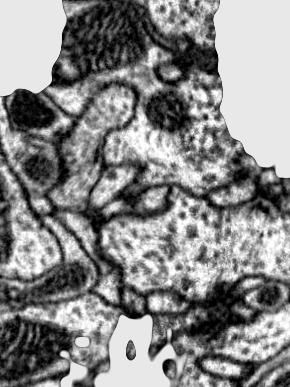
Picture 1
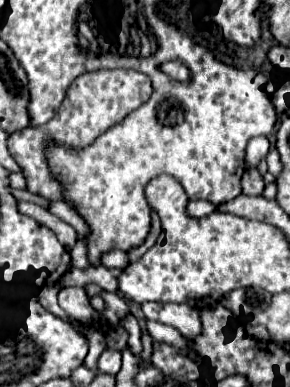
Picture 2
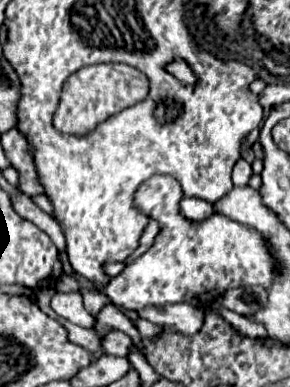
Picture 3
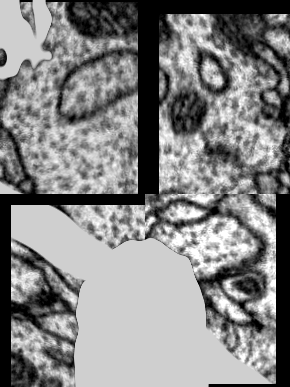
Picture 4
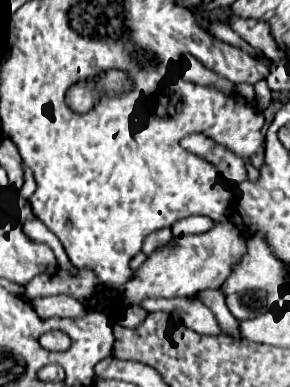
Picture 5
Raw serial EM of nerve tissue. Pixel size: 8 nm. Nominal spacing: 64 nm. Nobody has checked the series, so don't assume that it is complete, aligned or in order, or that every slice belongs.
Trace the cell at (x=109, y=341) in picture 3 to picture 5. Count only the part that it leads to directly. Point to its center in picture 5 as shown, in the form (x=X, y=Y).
(x=226, y=373)

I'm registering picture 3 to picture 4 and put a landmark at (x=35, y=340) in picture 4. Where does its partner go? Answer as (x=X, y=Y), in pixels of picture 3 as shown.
(x=30, y=326)

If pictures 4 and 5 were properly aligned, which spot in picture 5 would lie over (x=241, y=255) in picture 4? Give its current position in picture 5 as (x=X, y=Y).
(x=243, y=268)

